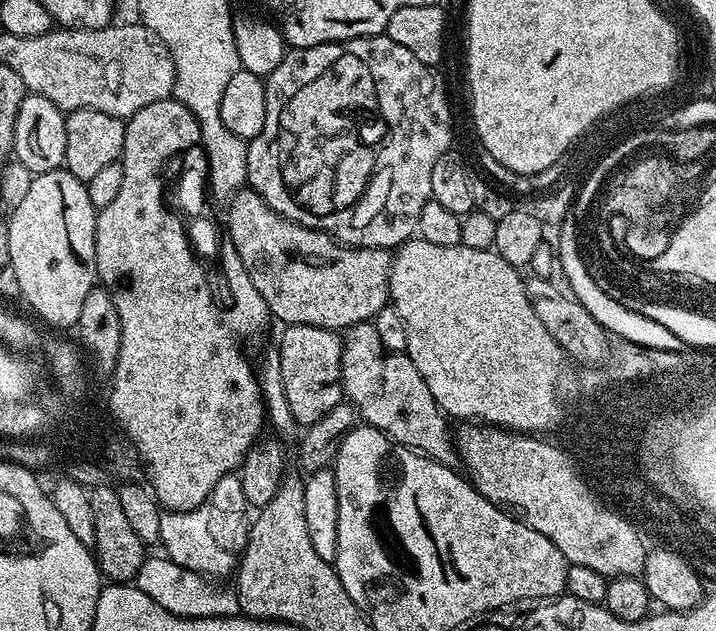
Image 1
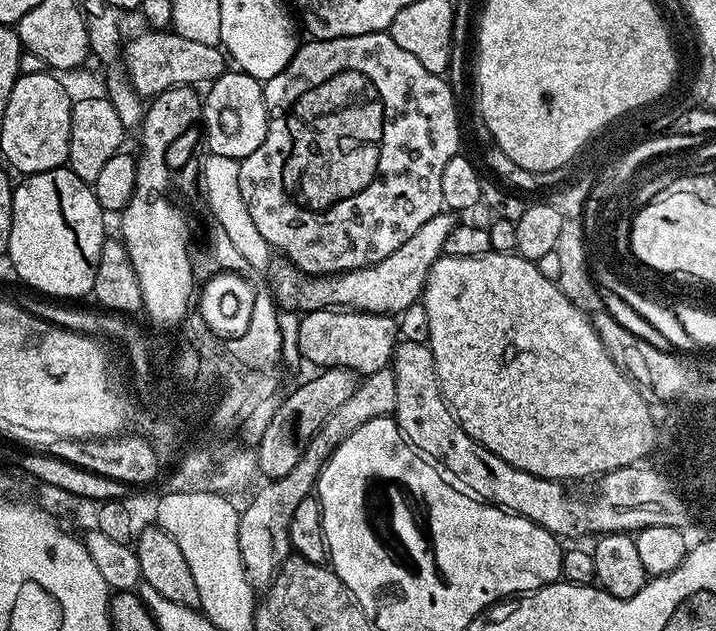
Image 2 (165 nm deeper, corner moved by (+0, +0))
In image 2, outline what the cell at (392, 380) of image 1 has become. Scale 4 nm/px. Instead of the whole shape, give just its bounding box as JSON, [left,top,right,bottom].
[390,339,688,541]

